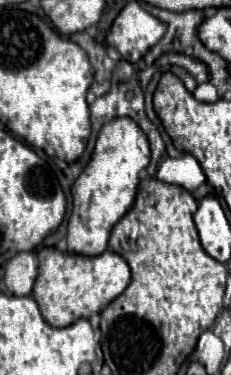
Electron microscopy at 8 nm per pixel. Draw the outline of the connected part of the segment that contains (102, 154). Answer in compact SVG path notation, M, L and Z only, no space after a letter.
M115 118L97 136L91 162L73 184L73 212L67 226L67 252L99 256L107 250L113 224L131 208L139 184L139 172L149 164L147 136L129 118Z

